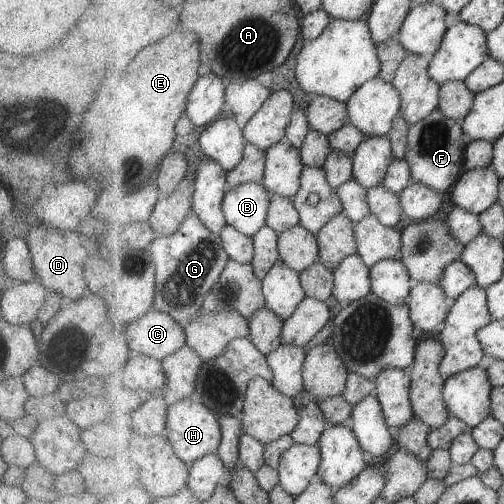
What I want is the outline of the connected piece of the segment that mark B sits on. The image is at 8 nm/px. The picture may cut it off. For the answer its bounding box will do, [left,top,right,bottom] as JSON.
[223,183,271,236]

